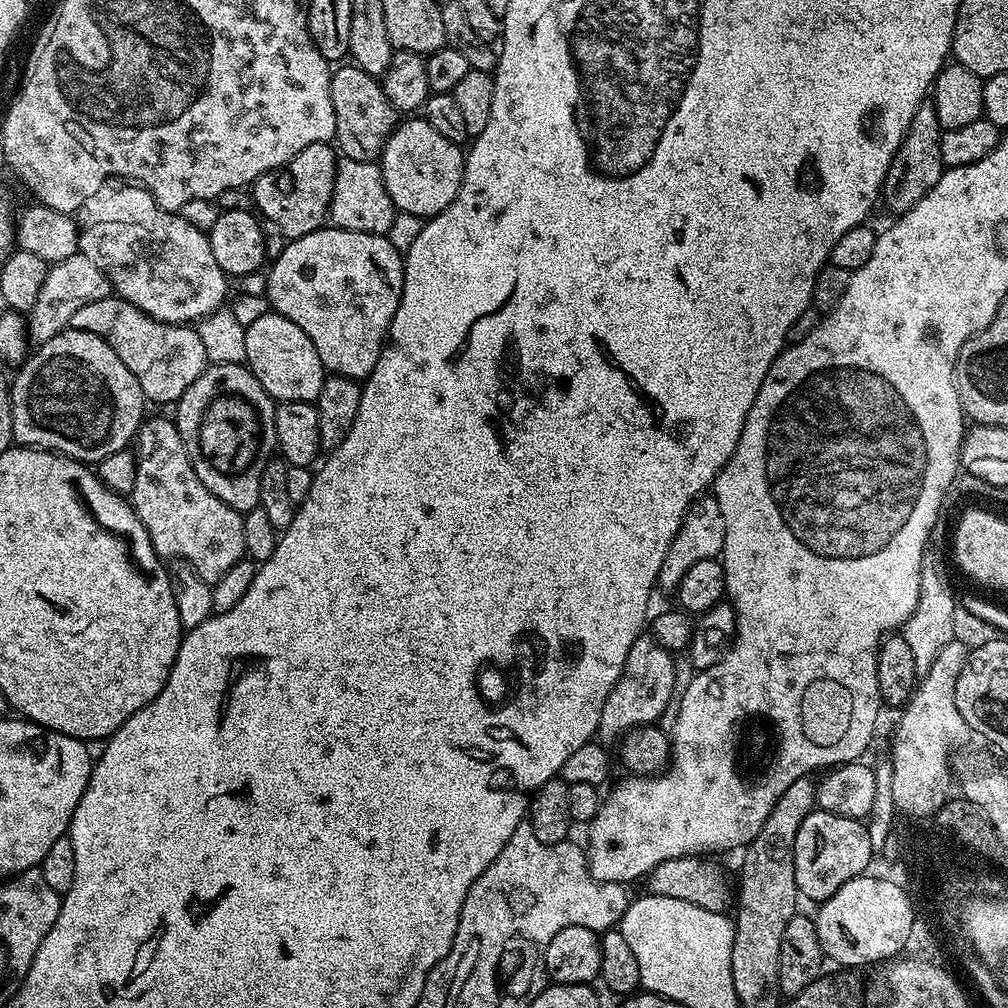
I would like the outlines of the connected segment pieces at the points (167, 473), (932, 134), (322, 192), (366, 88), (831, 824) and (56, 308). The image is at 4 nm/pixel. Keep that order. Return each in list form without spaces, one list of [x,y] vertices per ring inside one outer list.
[[[149,415],[140,425],[139,432],[134,437],[136,453],[136,477],[134,490],[130,497],[132,509],[138,514],[140,521],[150,534],[150,542],[154,550],[162,558],[176,556],[183,563],[193,567],[206,583],[213,586],[239,560],[245,559],[244,547],[244,516],[236,512],[222,498],[214,498],[206,486],[194,474],[194,466],[186,454],[186,446],[178,434],[175,423],[164,416]]]
[[[925,102],[914,110],[914,118],[910,118],[910,126],[902,138],[902,146],[896,152],[890,170],[884,179],[882,189],[882,204],[885,204],[892,214],[903,214],[912,209],[942,178],[944,163],[942,162],[942,150],[940,149],[940,133],[942,129],[938,122],[938,114],[931,102]]]
[[[331,143],[306,146],[289,164],[262,174],[250,185],[255,211],[269,220],[288,240],[297,240],[302,234],[317,232],[329,219],[328,207],[334,194],[334,178],[338,152]]]
[[[337,67],[330,82],[330,98],[334,102],[336,119],[334,144],[349,160],[376,162],[379,161],[380,152],[397,126],[398,113],[386,98],[383,83],[377,77],[366,74],[358,67],[347,67]]]
[[[812,811],[798,826],[798,838],[794,838],[794,878],[801,897],[823,902],[842,890],[846,881],[863,875],[876,851],[875,841],[861,819]]]
[[[77,254],[66,258],[66,262],[51,265],[46,274],[46,282],[42,282],[42,290],[38,290],[38,302],[34,302],[32,311],[26,316],[31,343],[39,346],[54,338],[54,334],[69,327],[75,312],[81,306],[86,306],[86,302],[98,302],[113,295],[113,292],[106,274],[86,256]]]

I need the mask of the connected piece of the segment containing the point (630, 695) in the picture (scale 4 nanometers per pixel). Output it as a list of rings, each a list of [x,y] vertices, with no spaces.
[[[642,634],[630,646],[630,654],[626,654],[626,666],[610,694],[606,698],[606,706],[602,706],[602,718],[598,736],[605,745],[612,746],[625,736],[632,728],[641,728],[647,724],[656,724],[659,716],[668,708],[668,703],[675,697],[675,664],[673,653],[668,652],[651,634]]]

